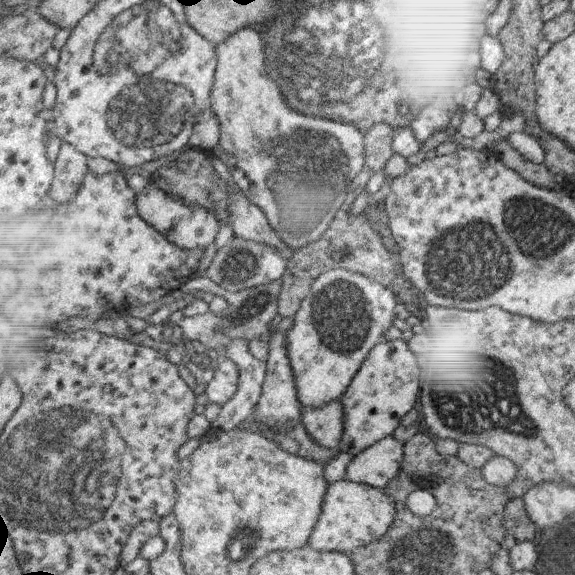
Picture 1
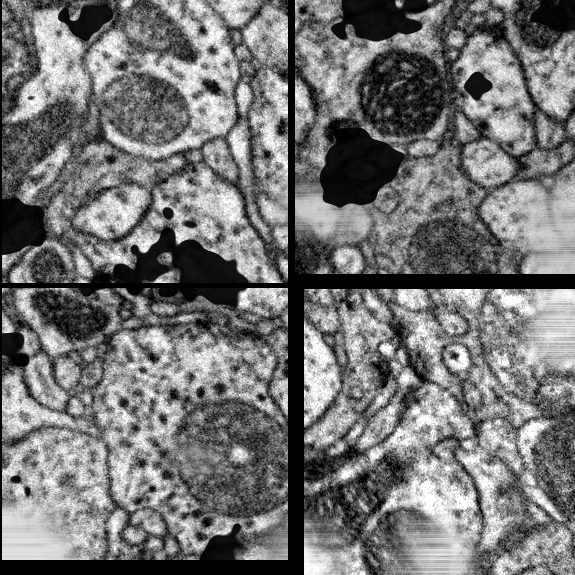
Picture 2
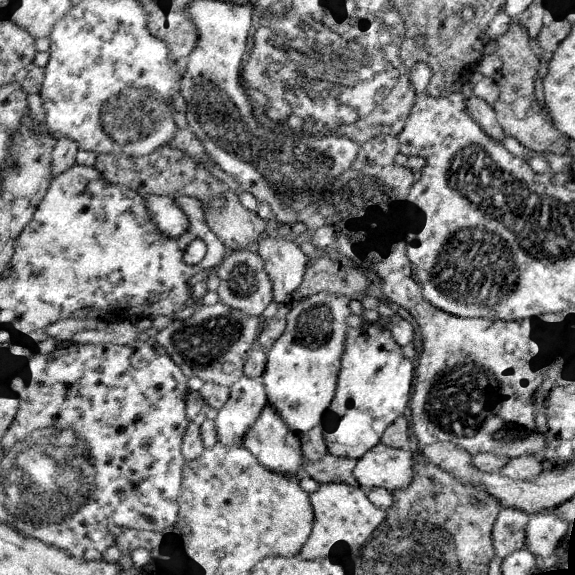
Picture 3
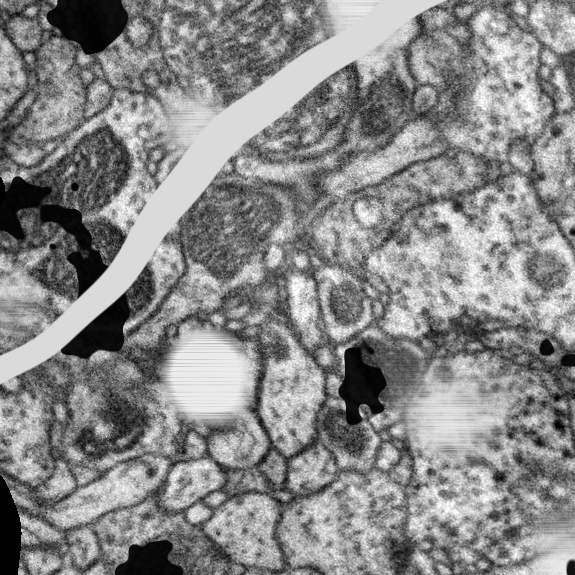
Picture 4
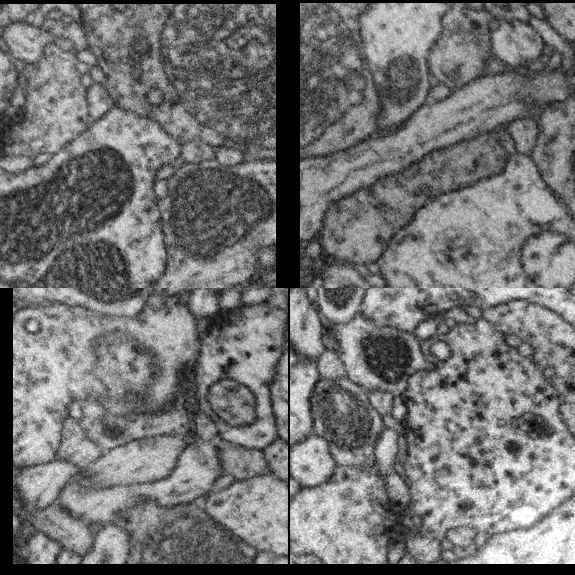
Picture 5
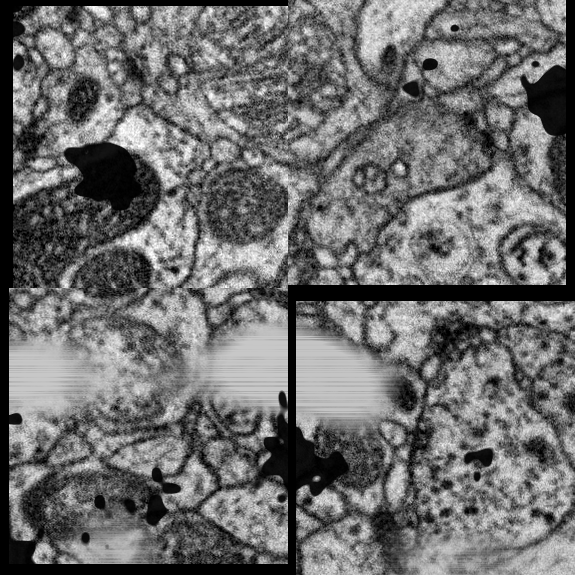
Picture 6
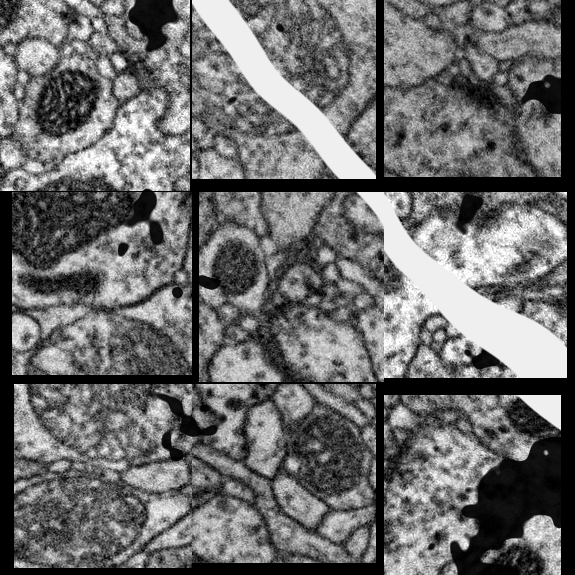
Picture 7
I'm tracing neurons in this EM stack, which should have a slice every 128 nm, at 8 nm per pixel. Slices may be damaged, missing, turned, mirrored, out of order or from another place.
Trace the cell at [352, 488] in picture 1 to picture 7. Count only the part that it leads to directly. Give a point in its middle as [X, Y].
[226, 532]

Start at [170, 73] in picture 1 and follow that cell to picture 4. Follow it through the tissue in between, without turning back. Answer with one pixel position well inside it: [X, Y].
[497, 100]

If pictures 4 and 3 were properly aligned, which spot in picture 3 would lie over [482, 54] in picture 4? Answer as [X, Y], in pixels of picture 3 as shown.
[103, 41]

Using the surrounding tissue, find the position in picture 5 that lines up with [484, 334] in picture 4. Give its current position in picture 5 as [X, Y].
[475, 310]

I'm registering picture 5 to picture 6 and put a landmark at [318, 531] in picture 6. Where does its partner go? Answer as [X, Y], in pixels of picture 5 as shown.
[312, 507]

